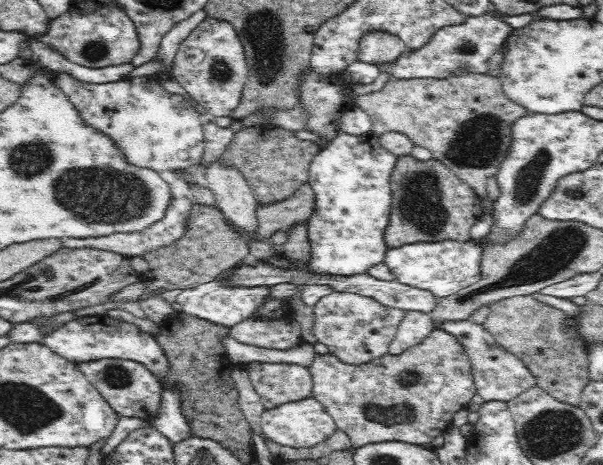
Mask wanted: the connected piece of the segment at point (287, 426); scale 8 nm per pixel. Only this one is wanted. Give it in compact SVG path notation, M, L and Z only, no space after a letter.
M315 397L299 399L297 402L281 403L271 410L265 409L260 416L257 430L266 440L279 445L307 448L327 440L337 429L334 418Z

